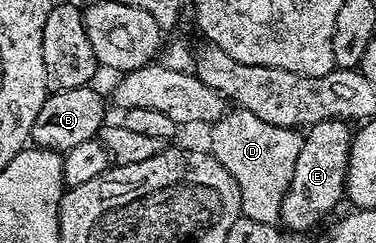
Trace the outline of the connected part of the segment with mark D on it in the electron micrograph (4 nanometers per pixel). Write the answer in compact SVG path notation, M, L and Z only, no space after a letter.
M240 109L222 115L212 124L210 131L213 132L209 135L208 154L219 160L227 173L231 173L241 194L242 216L251 221L276 224L281 218L287 185L291 185L291 173L295 173L295 161L299 161L302 132L271 125L255 117L255 113Z

